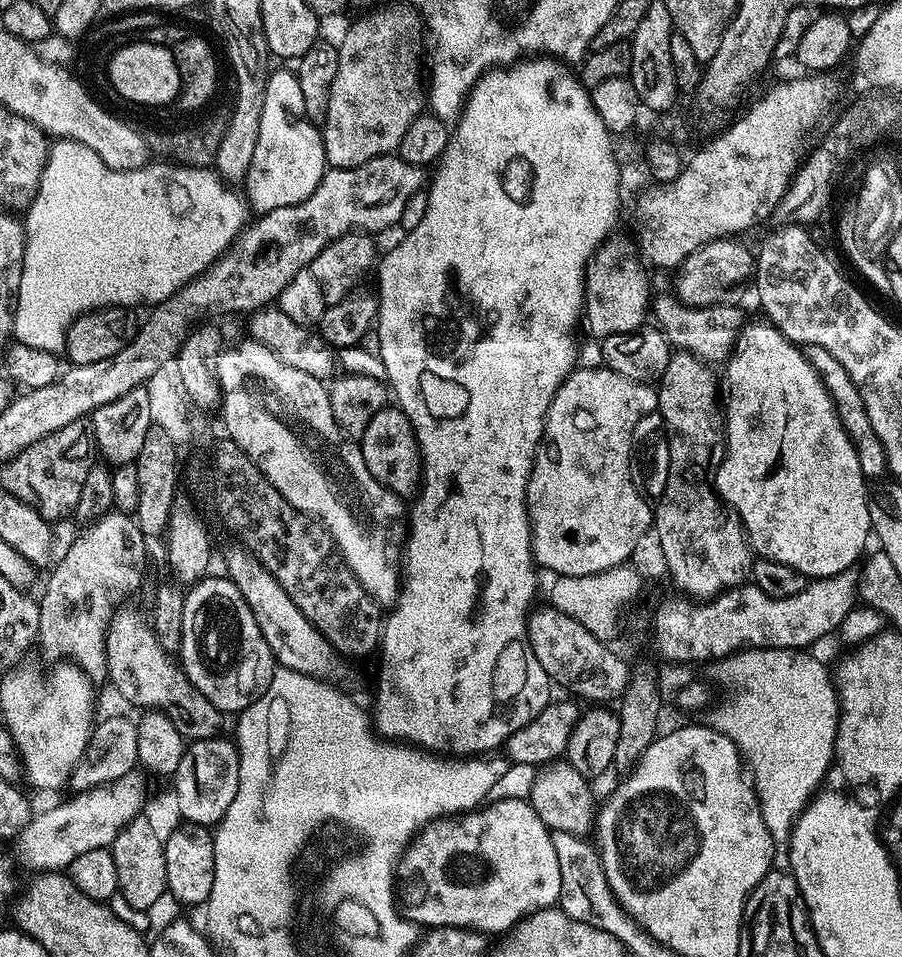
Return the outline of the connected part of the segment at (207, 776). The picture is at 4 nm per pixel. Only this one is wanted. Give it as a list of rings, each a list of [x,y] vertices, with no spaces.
[[[217,734],[205,740],[191,741],[185,747],[174,775],[174,791],[178,796],[179,809],[183,819],[189,824],[219,824],[226,810],[230,810],[234,794],[238,794],[240,749],[231,739],[223,740],[222,737],[223,735]]]

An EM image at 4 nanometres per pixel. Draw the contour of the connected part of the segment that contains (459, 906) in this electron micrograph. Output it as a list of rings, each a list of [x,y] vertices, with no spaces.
[[[494,800],[483,806],[465,812],[459,818],[441,818],[435,820],[426,828],[409,847],[398,869],[398,896],[402,901],[403,915],[415,921],[418,926],[426,925],[433,928],[472,928],[476,932],[493,934],[492,932],[504,932],[516,927],[527,916],[533,916],[541,908],[551,908],[559,898],[561,875],[559,874],[558,859],[552,841],[552,832],[543,824],[528,800]]]

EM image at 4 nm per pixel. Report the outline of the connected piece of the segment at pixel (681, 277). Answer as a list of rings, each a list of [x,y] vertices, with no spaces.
[[[721,238],[711,240],[708,244],[703,244],[694,254],[690,254],[680,263],[676,276],[675,293],[685,304],[692,304],[695,308],[705,308],[711,304],[734,304],[739,305],[740,299],[744,296],[744,291],[749,291],[749,281],[753,279],[756,270],[756,256],[743,244],[740,238]]]

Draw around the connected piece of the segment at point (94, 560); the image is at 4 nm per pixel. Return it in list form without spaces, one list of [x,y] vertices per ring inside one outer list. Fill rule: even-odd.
[[[105,512],[89,524],[92,525],[65,550],[64,557],[55,561],[52,577],[44,588],[44,597],[39,597],[38,644],[52,658],[71,660],[91,680],[104,682],[108,680],[104,635],[108,632],[108,622],[114,610],[108,591],[117,588],[120,592],[132,592],[143,582],[149,541],[127,512]]]

